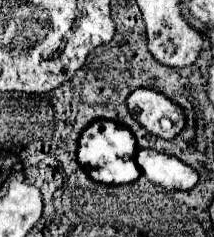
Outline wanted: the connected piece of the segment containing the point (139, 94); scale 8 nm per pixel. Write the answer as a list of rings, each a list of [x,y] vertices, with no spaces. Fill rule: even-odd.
[[[138,88],[128,96],[126,104],[128,104],[128,110],[136,116],[136,120],[146,130],[150,130],[152,134],[156,134],[164,140],[178,136],[186,126],[186,118],[182,114],[182,108],[178,104],[174,104],[170,98],[164,98],[164,94],[158,90]],[[162,118],[172,120],[170,130],[162,130],[162,126],[160,126]]]

